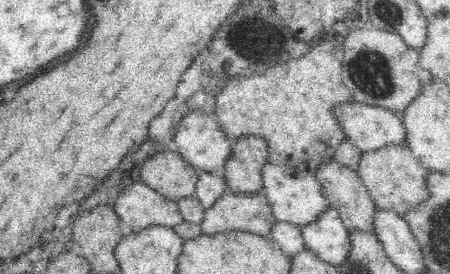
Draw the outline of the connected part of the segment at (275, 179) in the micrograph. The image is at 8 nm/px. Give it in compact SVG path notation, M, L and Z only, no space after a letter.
M267 161L261 169L262 185L260 191L267 199L271 212L276 220L283 222L290 222L301 226L302 224L314 221L326 208L330 207L326 195L323 194L323 187L320 182L315 178L314 172L307 172L304 170L296 169L290 165L284 164L271 164Z

